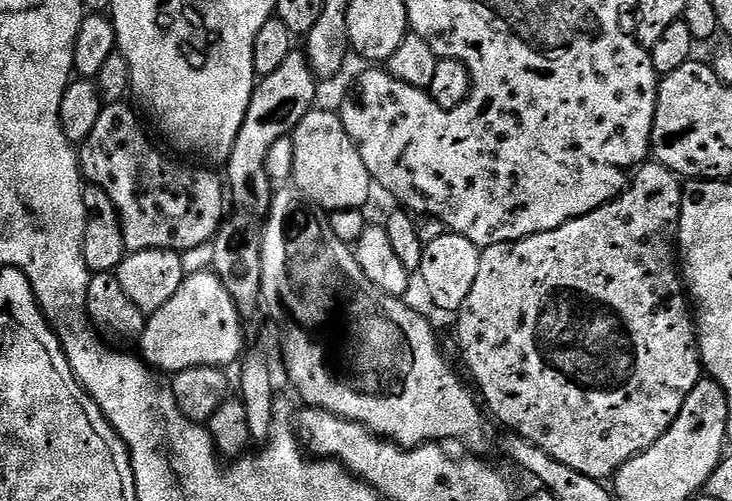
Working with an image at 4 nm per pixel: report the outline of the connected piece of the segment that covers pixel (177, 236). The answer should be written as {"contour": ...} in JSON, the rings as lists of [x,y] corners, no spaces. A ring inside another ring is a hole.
{"contour":[[[105,104],[90,138],[78,148],[85,181],[102,189],[118,210],[125,249],[141,252],[165,248],[183,253],[211,241],[226,219],[226,188],[221,177],[219,180],[204,168],[164,160],[144,133],[135,110],[126,105]]]}

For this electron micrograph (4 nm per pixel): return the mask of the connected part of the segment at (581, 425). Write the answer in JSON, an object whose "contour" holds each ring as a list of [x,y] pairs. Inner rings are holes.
{"contour":[[[645,162],[635,169],[628,187],[615,200],[604,204],[598,210],[574,218],[549,232],[539,232],[521,240],[513,240],[511,244],[495,244],[483,249],[478,262],[478,279],[455,317],[456,340],[460,343],[464,364],[476,382],[478,392],[480,387],[479,395],[482,400],[484,395],[483,403],[486,408],[488,403],[487,411],[492,411],[497,422],[505,424],[509,433],[516,433],[563,466],[568,466],[579,474],[588,475],[594,480],[604,482],[607,481],[607,476],[608,479],[615,477],[628,460],[634,459],[651,444],[658,442],[658,438],[662,438],[674,418],[678,418],[682,402],[686,402],[690,390],[694,390],[696,383],[702,379],[698,328],[690,311],[690,300],[682,283],[681,269],[678,267],[683,193],[681,177],[666,166]]]}

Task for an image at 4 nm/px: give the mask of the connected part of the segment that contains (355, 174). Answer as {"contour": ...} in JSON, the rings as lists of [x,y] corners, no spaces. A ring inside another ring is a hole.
{"contour":[[[313,110],[306,114],[306,118],[302,118],[302,122],[298,122],[298,126],[292,131],[292,141],[294,142],[294,170],[292,171],[291,183],[295,185],[301,196],[305,200],[311,202],[317,209],[325,210],[329,213],[341,212],[342,210],[350,210],[351,208],[363,209],[364,203],[372,196],[372,188],[374,189],[374,181],[372,176],[366,170],[366,162],[362,162],[362,154],[354,146],[354,142],[350,138],[350,134],[346,134],[344,124],[341,122],[339,115],[335,112],[321,112]]]}

